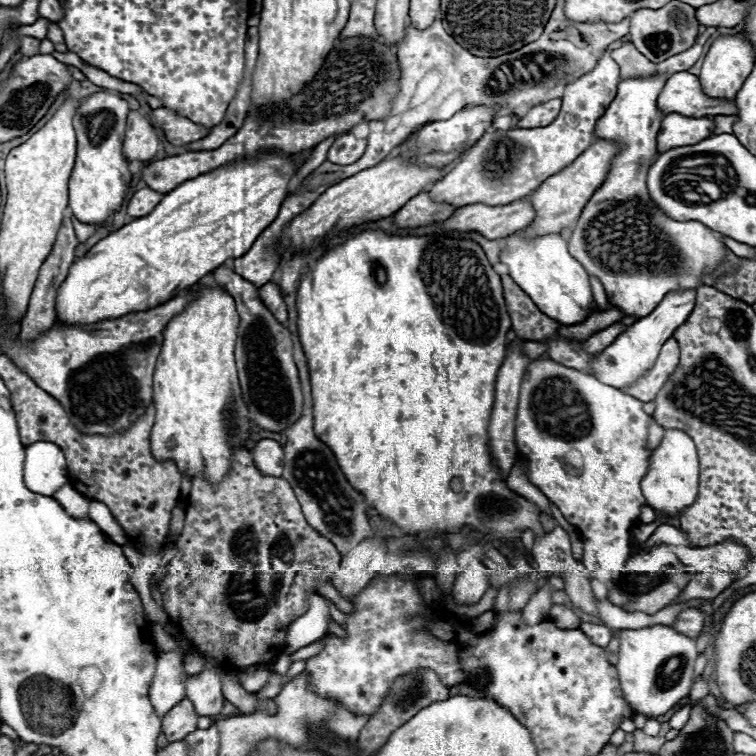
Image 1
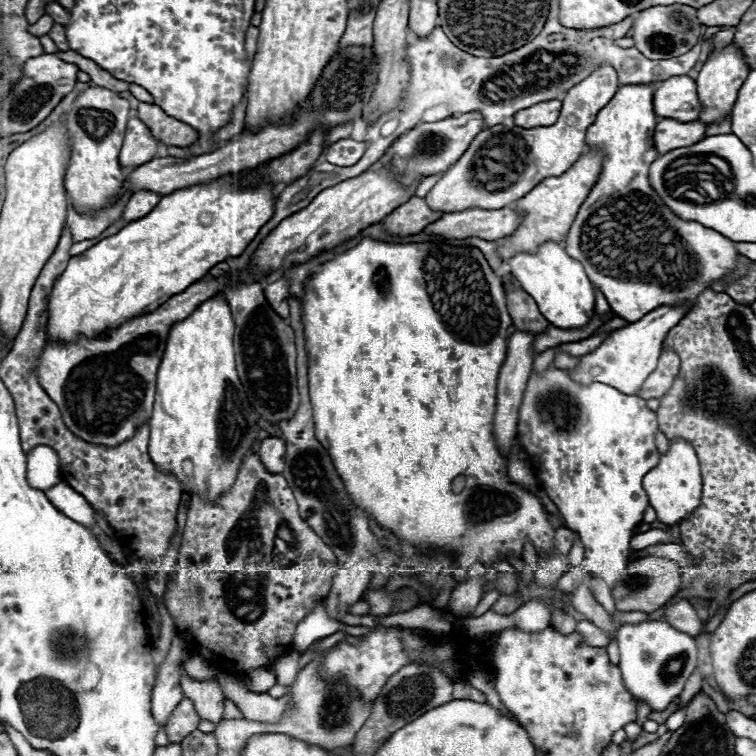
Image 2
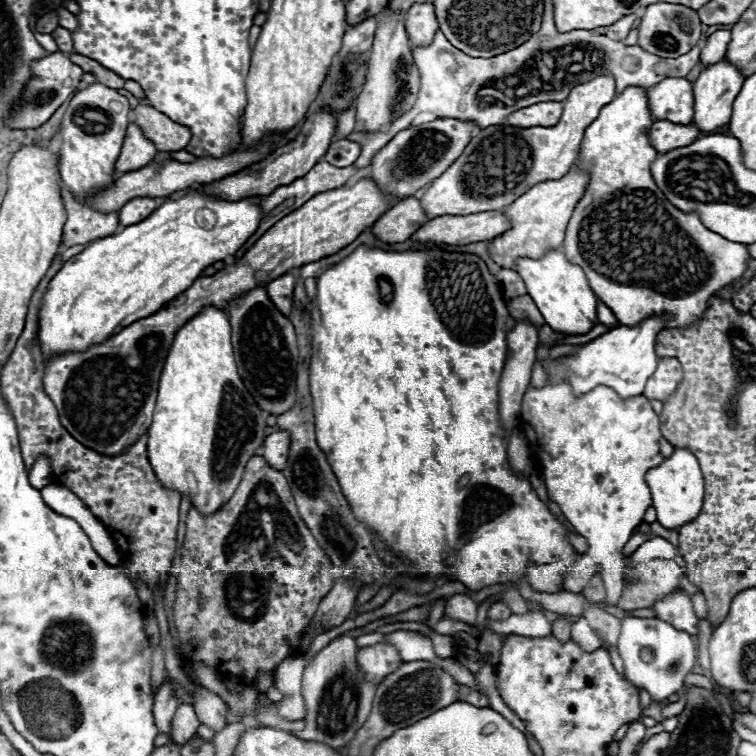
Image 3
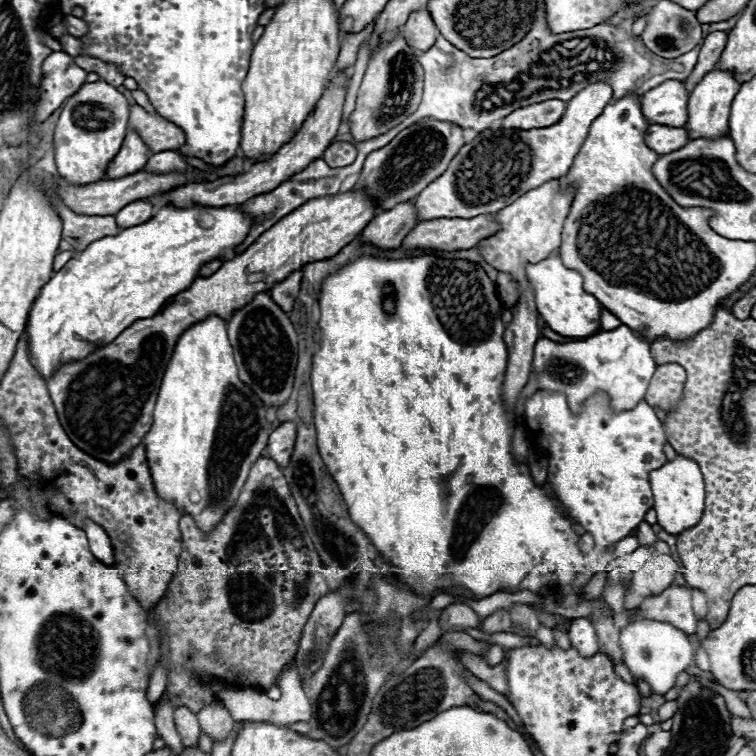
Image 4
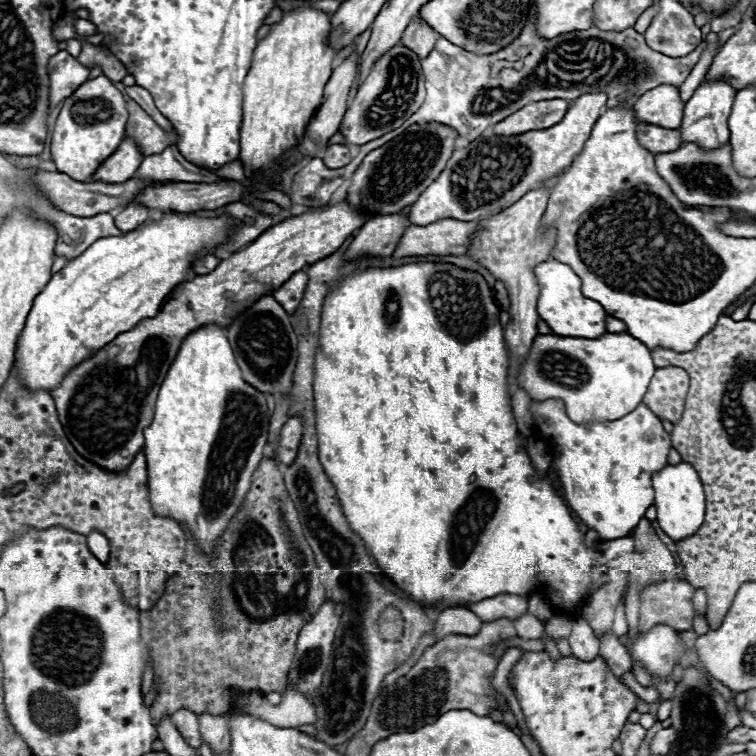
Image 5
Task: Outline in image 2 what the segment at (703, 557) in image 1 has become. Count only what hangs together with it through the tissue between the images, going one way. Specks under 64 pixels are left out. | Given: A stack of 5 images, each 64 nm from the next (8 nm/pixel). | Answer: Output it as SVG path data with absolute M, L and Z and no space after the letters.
M660 542L654 546L646 546L642 550L638 550L638 558L646 558L646 556L656 556L656 558L668 558L678 562L682 568L690 568L692 560L690 556L684 552L684 548L680 544L672 544L672 542Z

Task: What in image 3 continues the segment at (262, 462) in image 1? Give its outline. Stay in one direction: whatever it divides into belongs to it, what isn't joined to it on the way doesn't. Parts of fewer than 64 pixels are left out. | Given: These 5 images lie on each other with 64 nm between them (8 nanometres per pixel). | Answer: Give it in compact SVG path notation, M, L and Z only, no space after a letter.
M278 430L274 434L270 434L260 450L260 454L264 458L268 458L268 462L272 462L272 466L276 466L278 470L282 470L286 466L288 460L288 452L290 452L290 434L288 430Z

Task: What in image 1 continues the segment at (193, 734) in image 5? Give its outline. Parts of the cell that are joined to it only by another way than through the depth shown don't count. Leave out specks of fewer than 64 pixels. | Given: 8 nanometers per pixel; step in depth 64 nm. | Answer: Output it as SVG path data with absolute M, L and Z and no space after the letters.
M184 698L162 718L162 732L166 734L168 742L178 742L196 730L196 722L198 714L194 712L194 706L188 698Z

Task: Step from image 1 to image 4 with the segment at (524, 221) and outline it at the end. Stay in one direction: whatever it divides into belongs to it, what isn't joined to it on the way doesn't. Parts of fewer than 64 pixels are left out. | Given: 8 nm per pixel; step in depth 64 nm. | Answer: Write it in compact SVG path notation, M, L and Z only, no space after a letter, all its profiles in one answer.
M480 214L476 218L436 218L416 224L402 242L404 250L468 250L480 238L488 238L496 230L494 214Z

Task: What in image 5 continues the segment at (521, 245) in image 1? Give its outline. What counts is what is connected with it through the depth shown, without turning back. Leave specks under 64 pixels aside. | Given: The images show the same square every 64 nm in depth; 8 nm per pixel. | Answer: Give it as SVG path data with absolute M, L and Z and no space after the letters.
M546 260L534 270L540 286L540 298L538 298L538 314L540 318L552 328L554 334L558 336L570 336L570 338L600 338L604 336L606 330L606 318L608 314L604 308L590 300L584 298L580 292L580 278L572 272L570 266L556 262L556 260Z

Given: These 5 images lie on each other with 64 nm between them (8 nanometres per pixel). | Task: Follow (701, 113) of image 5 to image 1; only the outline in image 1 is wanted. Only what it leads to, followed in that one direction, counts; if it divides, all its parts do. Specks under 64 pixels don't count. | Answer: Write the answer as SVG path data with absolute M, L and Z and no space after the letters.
M736 32L732 36L720 36L708 50L704 64L702 64L702 72L700 72L700 86L702 92L710 98L720 98L720 100L734 100L736 92L740 90L740 86L744 84L744 78L748 78L748 74L752 72L754 66L754 52L752 52L752 44L744 38L742 32Z

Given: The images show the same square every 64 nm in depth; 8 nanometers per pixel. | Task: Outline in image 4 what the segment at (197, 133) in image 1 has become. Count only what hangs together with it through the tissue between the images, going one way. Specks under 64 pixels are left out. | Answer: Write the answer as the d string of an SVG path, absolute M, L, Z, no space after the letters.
M138 104L130 106L128 128L132 128L144 140L144 144L152 150L152 154L164 150L178 150L186 142L184 132L178 126L174 126L172 122L164 120L158 114L148 114Z

